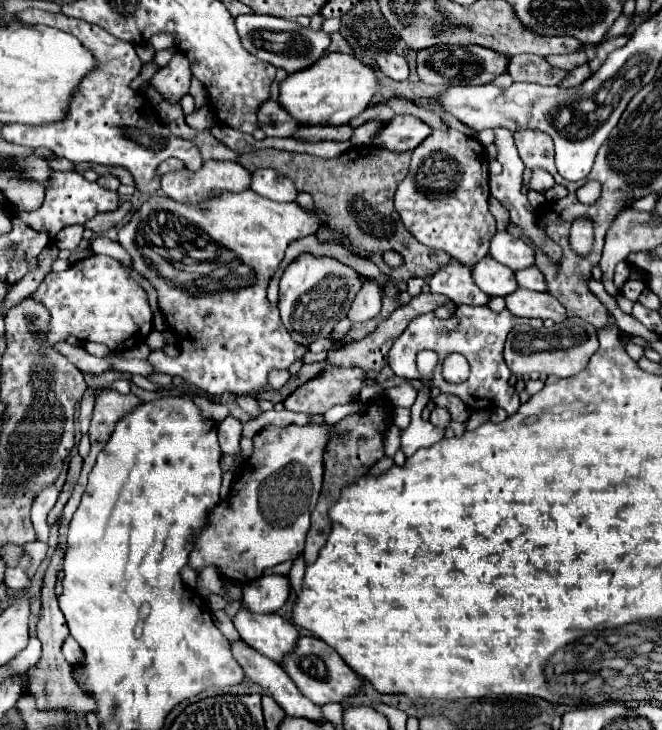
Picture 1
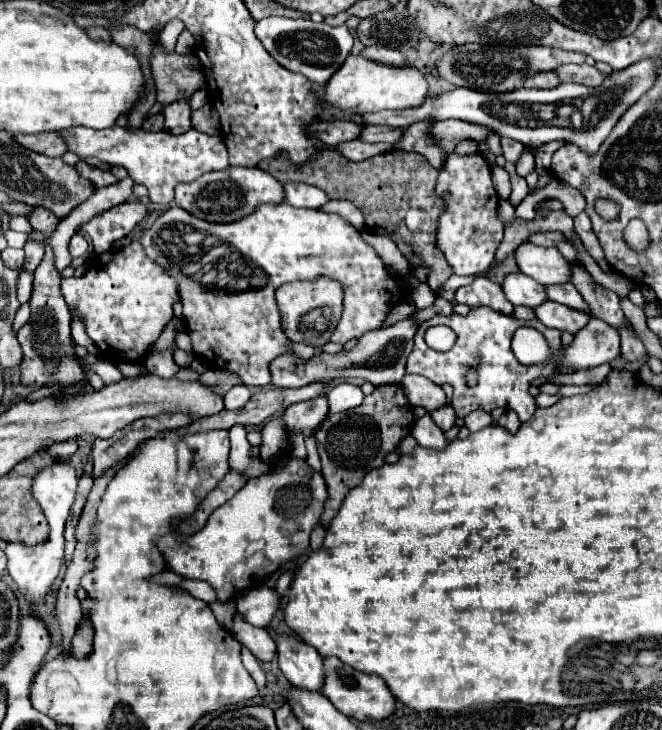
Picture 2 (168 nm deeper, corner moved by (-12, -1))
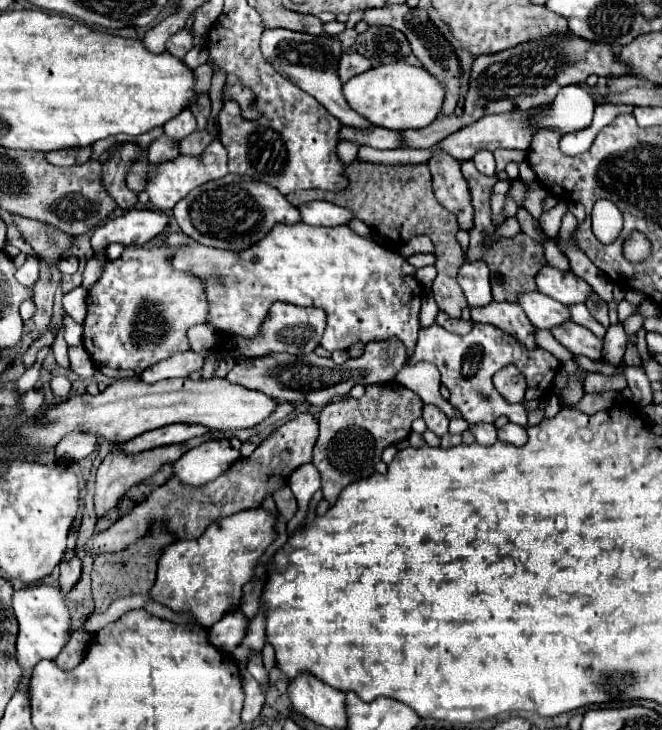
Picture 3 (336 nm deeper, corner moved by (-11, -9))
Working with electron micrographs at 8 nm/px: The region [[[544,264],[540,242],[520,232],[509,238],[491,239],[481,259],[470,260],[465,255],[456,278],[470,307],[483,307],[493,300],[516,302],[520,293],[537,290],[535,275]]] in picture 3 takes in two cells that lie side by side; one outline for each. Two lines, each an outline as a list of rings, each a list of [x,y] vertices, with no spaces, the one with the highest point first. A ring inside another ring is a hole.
[[[518,233],[509,238],[491,239],[489,247],[485,247],[482,260],[486,261],[490,269],[490,287],[495,301],[516,302],[520,293],[535,291],[535,275],[540,266],[546,264],[543,247],[534,238],[525,233]]]
[[[465,255],[456,275],[470,307],[483,307],[493,301],[490,269],[482,259],[470,260]]]

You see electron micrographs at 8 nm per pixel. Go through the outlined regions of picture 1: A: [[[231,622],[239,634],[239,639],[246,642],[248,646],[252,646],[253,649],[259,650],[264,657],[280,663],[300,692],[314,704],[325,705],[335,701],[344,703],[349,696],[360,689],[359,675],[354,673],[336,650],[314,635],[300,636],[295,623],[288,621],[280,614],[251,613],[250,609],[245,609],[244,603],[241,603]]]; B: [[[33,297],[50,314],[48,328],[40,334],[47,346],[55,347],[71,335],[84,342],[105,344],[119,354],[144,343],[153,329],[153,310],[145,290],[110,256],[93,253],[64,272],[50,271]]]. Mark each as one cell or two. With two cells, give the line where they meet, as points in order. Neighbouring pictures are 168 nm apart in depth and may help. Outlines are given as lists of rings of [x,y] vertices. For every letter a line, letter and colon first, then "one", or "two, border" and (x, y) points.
A: two, border (299, 635), (290, 651), (280, 662)
B: one

